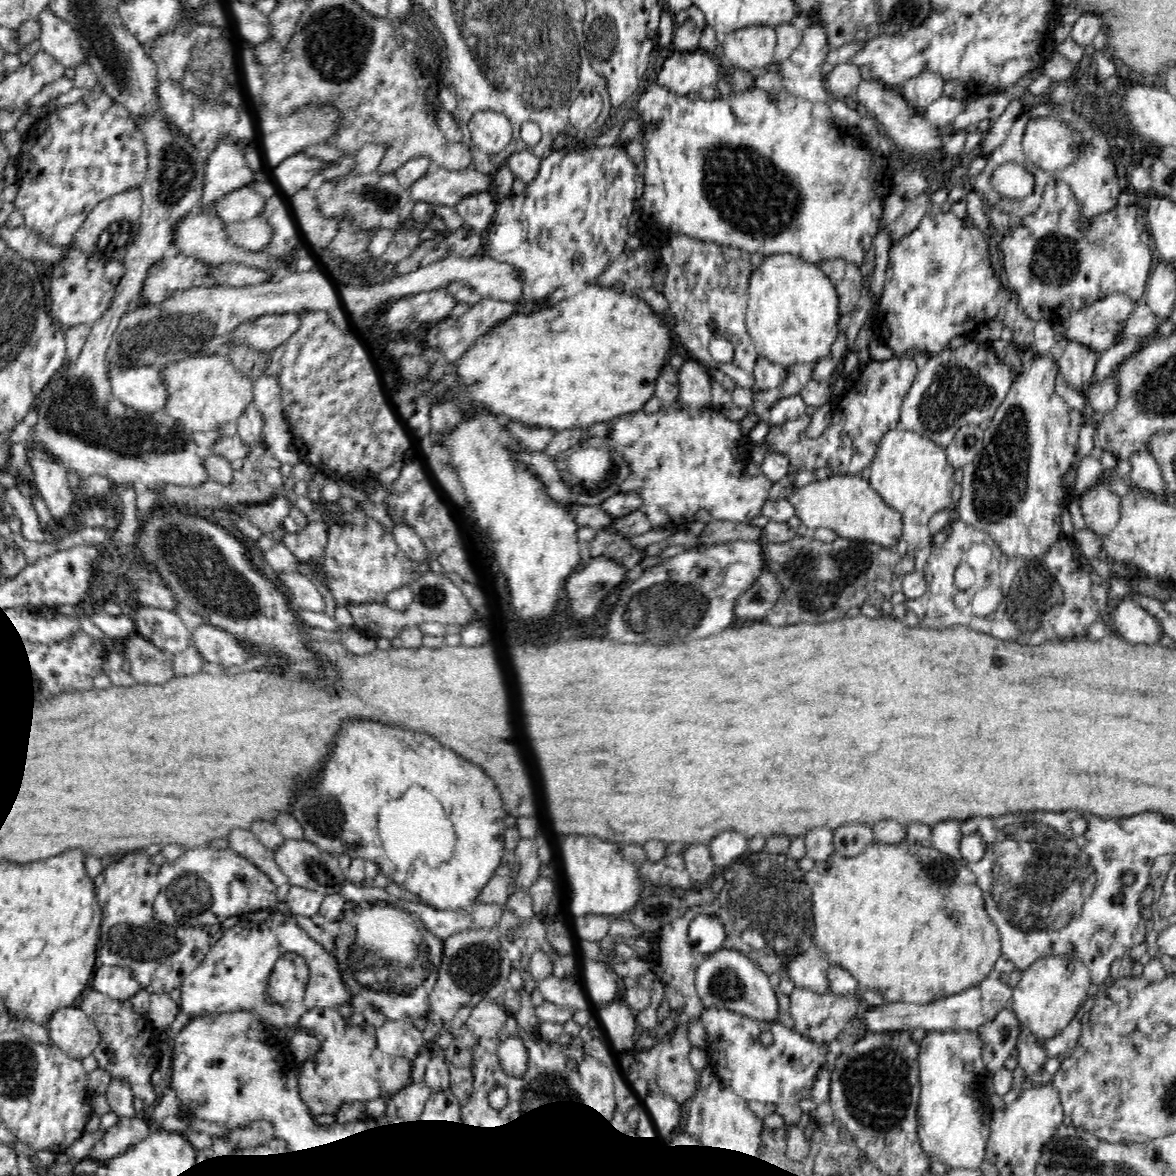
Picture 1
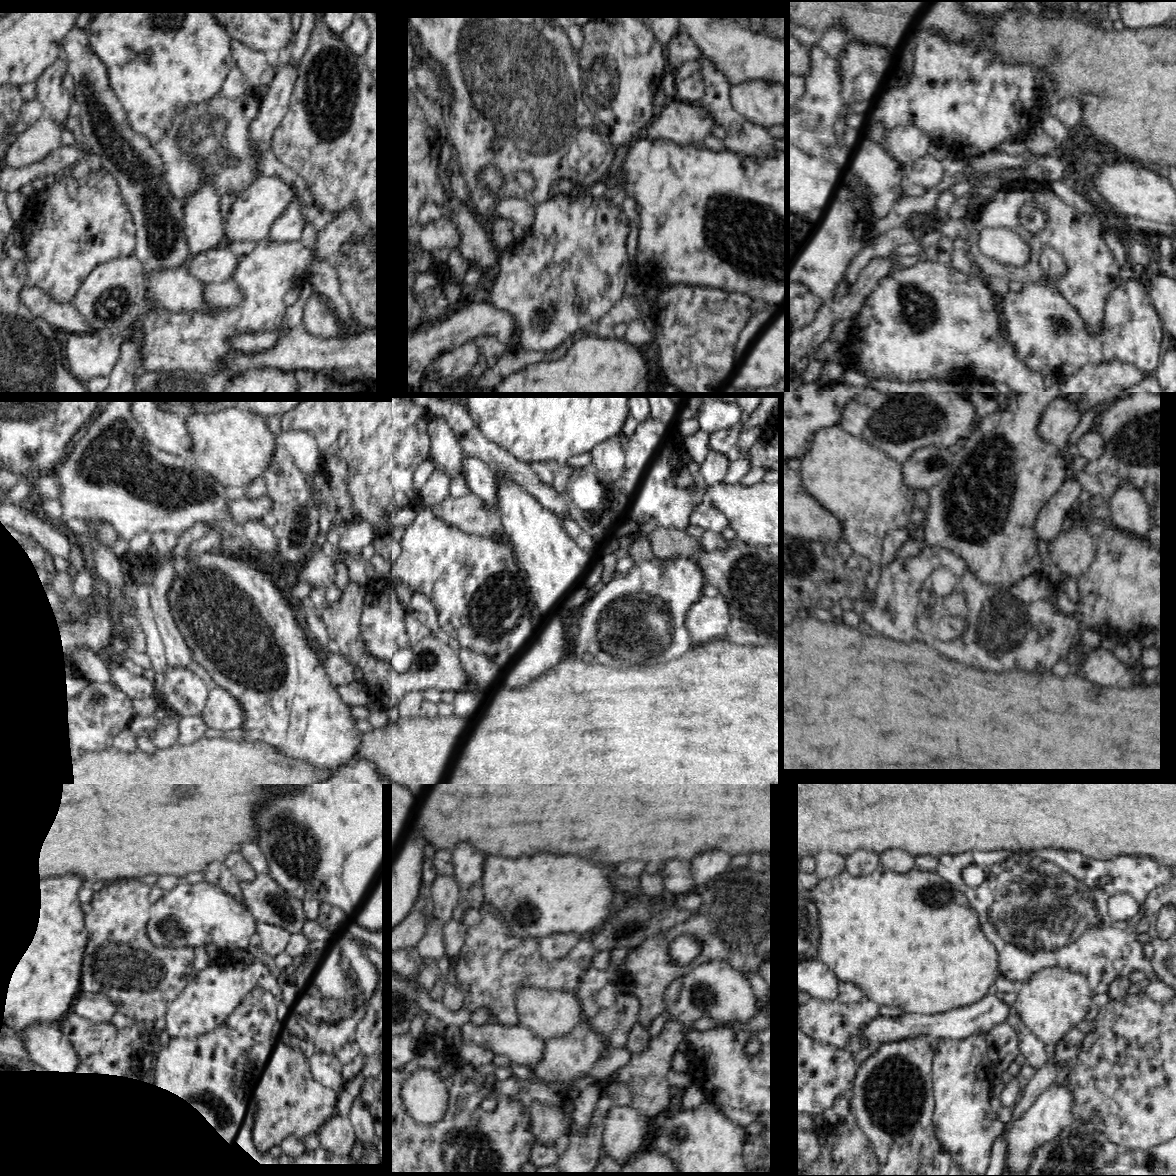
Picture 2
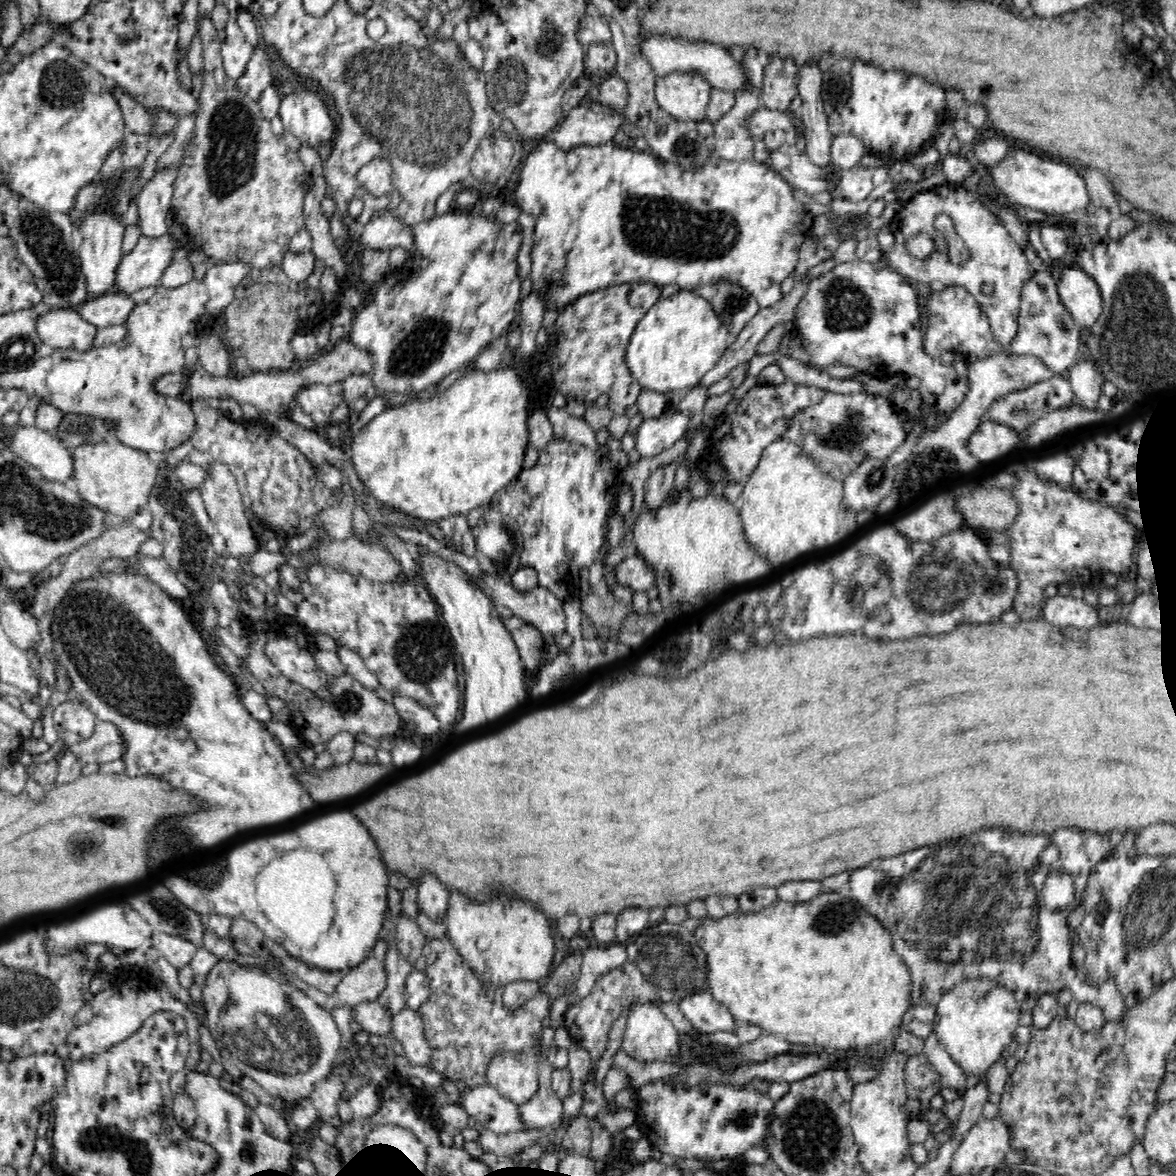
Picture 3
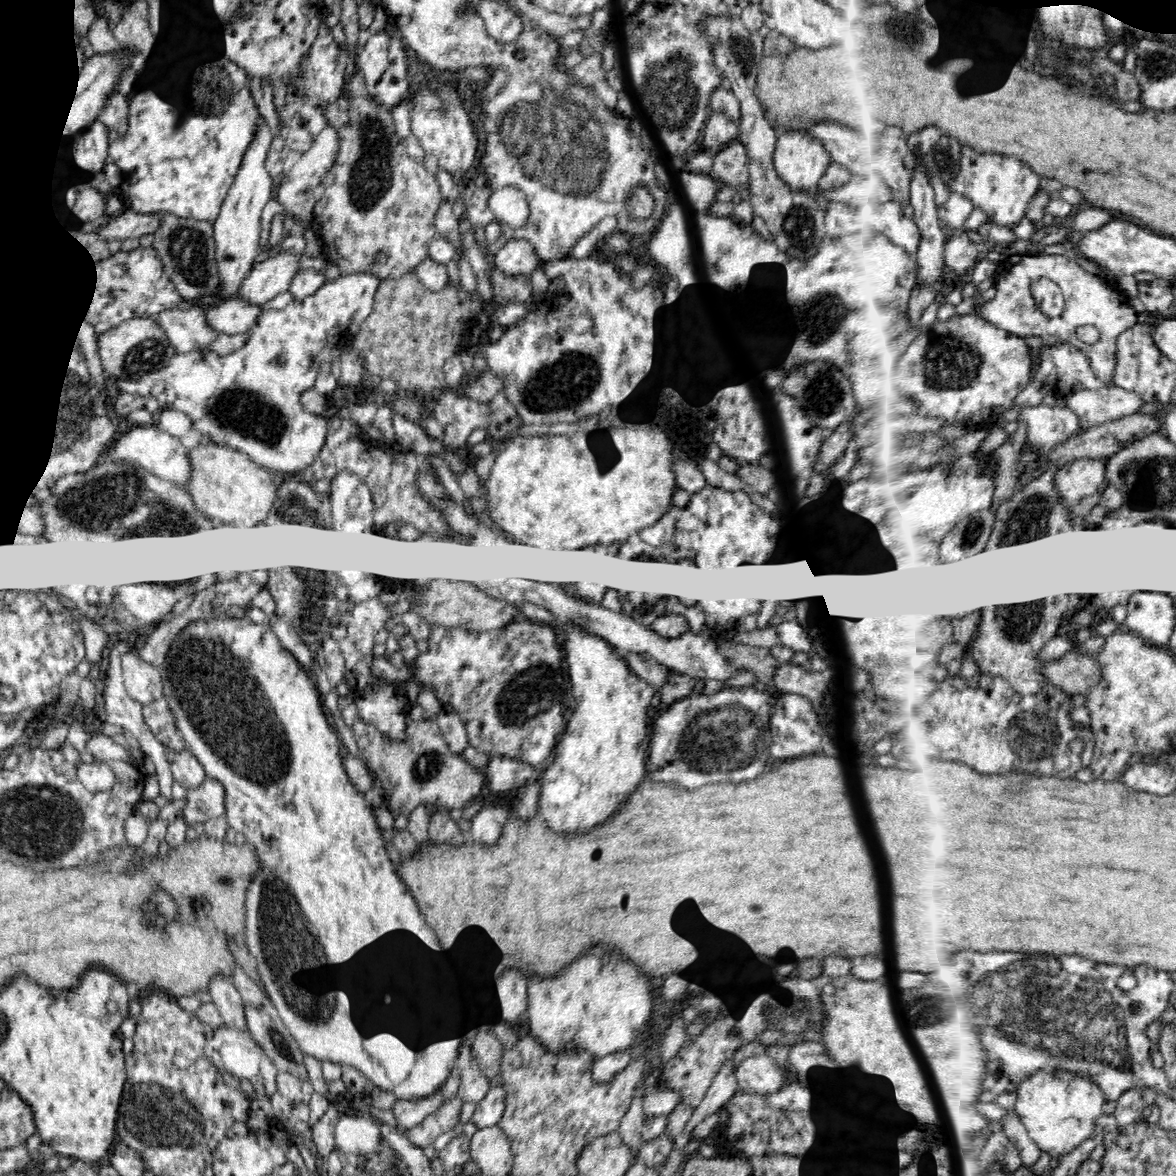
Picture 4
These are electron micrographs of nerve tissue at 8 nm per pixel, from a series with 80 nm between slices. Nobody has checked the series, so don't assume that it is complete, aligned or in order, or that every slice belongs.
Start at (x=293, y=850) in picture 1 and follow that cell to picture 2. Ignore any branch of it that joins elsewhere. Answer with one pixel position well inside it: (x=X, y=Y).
(x=269, y=904)

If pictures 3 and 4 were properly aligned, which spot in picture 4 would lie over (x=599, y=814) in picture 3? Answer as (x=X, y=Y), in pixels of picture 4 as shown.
(x=743, y=870)

